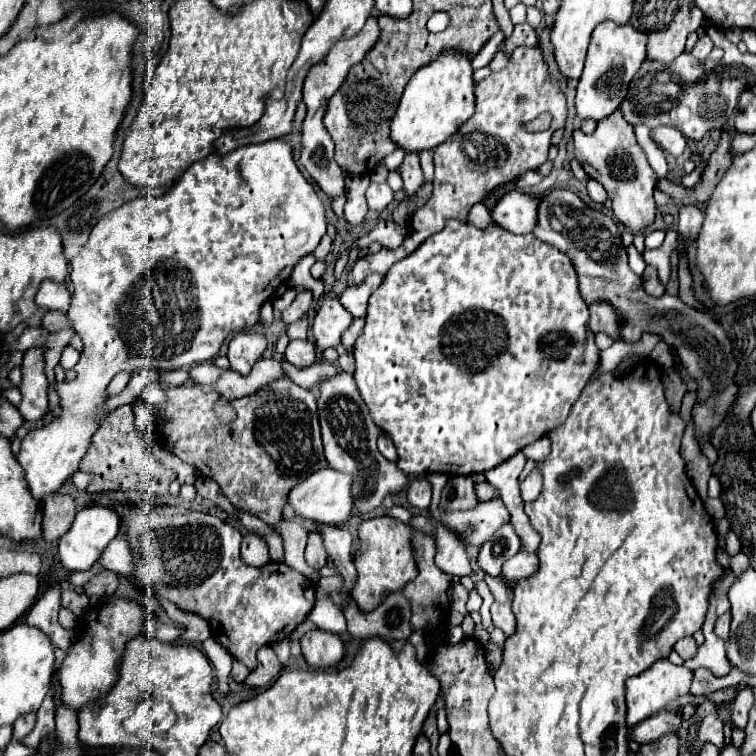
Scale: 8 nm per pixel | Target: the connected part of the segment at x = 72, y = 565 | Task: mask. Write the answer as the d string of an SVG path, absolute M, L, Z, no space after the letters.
M93 503L93 505L87 505L85 509L81 509L73 521L73 527L59 539L59 557L61 557L63 567L69 571L91 569L97 563L101 551L119 533L119 525L121 525L121 519L117 515L117 511L111 507L103 507L103 505Z

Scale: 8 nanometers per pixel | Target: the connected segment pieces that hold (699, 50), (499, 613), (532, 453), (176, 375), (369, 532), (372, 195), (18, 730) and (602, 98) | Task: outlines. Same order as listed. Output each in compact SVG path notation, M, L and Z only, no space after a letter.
M701 33L699 39L697 39L697 43L695 43L693 49L691 49L691 55L693 55L695 59L699 59L699 61L705 61L707 55L711 53L711 49L713 49L713 41L709 39L707 33Z
M507 599L505 603L493 603L491 605L491 615L497 627L501 627L505 631L505 635L509 637L509 633L513 633L515 629L515 615L511 611L511 599Z
M543 435L539 441L535 441L533 445L525 447L525 449L523 449L523 453L527 455L527 459L533 459L533 461L539 465L541 461L545 461L545 457L549 457L549 453L551 453L549 445L551 445L549 437L547 437L547 435Z
M175 369L175 371L167 371L163 375L163 383L165 385L183 385L189 379L187 369Z
M373 517L359 525L359 543L353 553L357 579L351 589L351 597L361 611L373 611L383 601L383 597L393 591L401 591L413 577L417 577L411 535L411 525L405 525L393 517Z
M371 183L367 189L367 203L373 211L383 211L393 203L393 191L387 183Z
M37 713L21 715L21 717L15 721L15 725L13 725L13 737L21 741L21 739L35 727L35 717L37 717Z
M603 21L593 29L587 49L585 69L579 79L577 97L575 97L575 107L581 119L591 117L595 121L601 121L609 117L623 103L633 75L637 73L637 69L647 57L645 47L647 47L645 33L633 29L629 23L615 25L613 21Z

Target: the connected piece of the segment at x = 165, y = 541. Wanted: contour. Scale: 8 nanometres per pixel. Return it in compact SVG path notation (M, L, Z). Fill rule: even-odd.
M141 501L139 505L127 505L127 543L133 551L133 563L135 567L145 567L145 557L143 557L143 539L151 537L153 539L153 551L155 555L159 553L159 563L161 563L161 573L157 579L145 583L139 579L139 575L133 575L133 583L139 589L155 589L155 593L173 605L177 605L183 611L197 613L205 617L211 623L213 637L225 647L237 661L245 663L249 669L257 667L257 651L263 645L273 645L283 637L289 637L291 631L305 621L309 611L315 605L315 585L311 579L305 575L297 573L285 563L267 563L263 567L251 567L241 559L241 533L233 529L229 523L223 523L221 519L193 511L193 509L179 509L173 505L155 505L149 501Z

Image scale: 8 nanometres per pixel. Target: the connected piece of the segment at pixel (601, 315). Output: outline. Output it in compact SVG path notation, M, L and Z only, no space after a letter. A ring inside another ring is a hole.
M605 303L591 305L589 311L591 311L591 329L593 329L593 333L605 331L611 337L619 335L619 315L611 305L605 305Z

